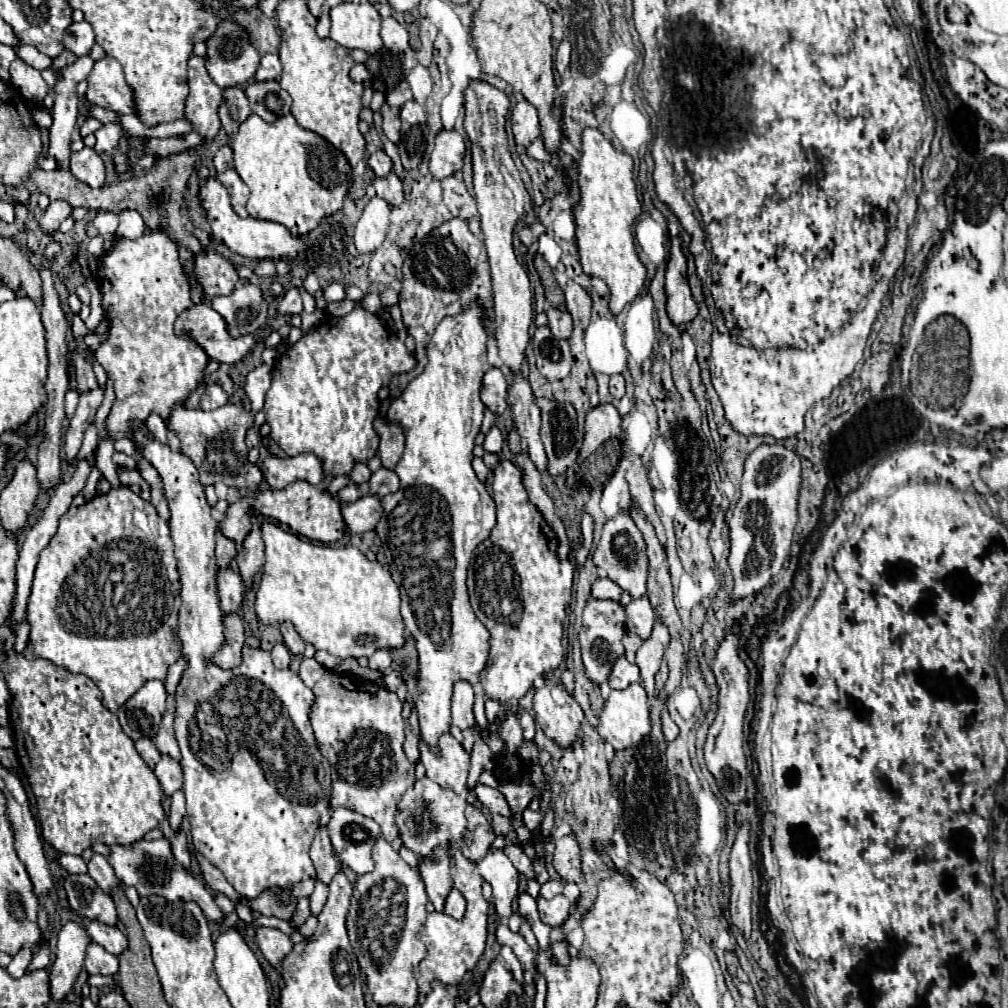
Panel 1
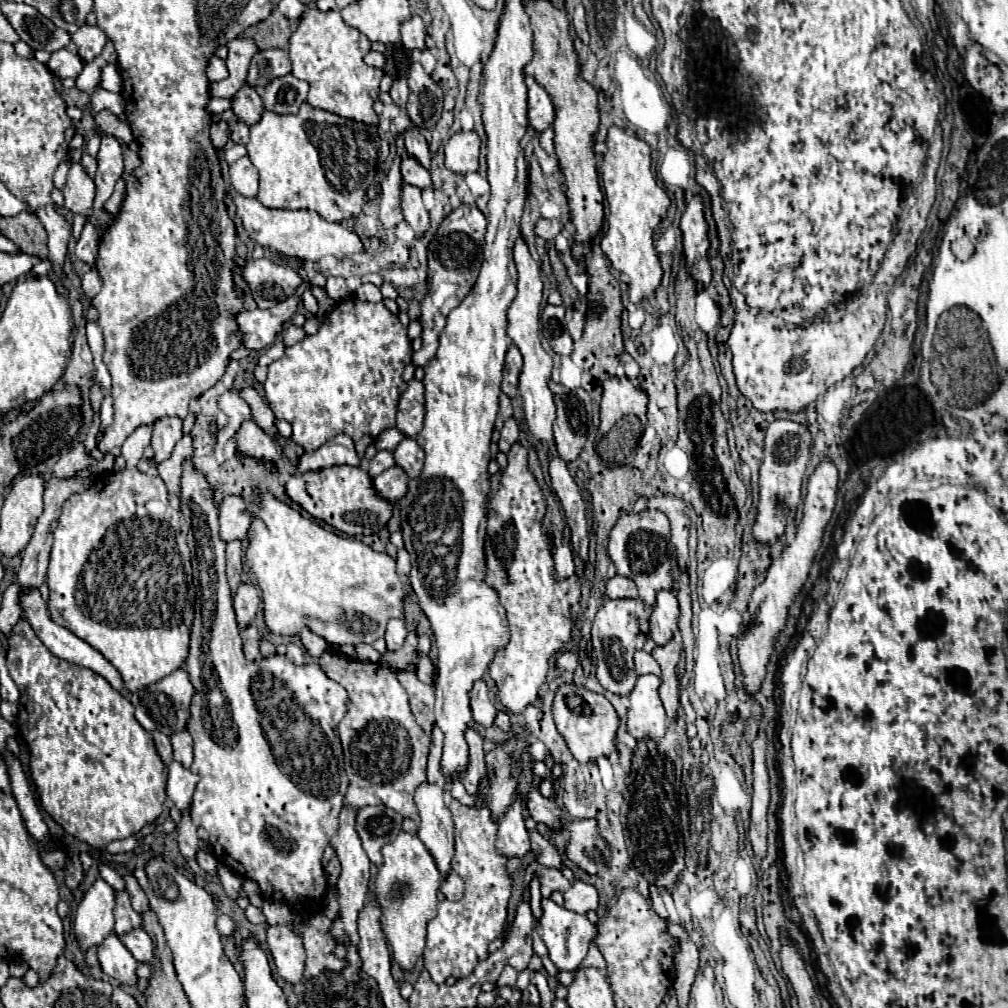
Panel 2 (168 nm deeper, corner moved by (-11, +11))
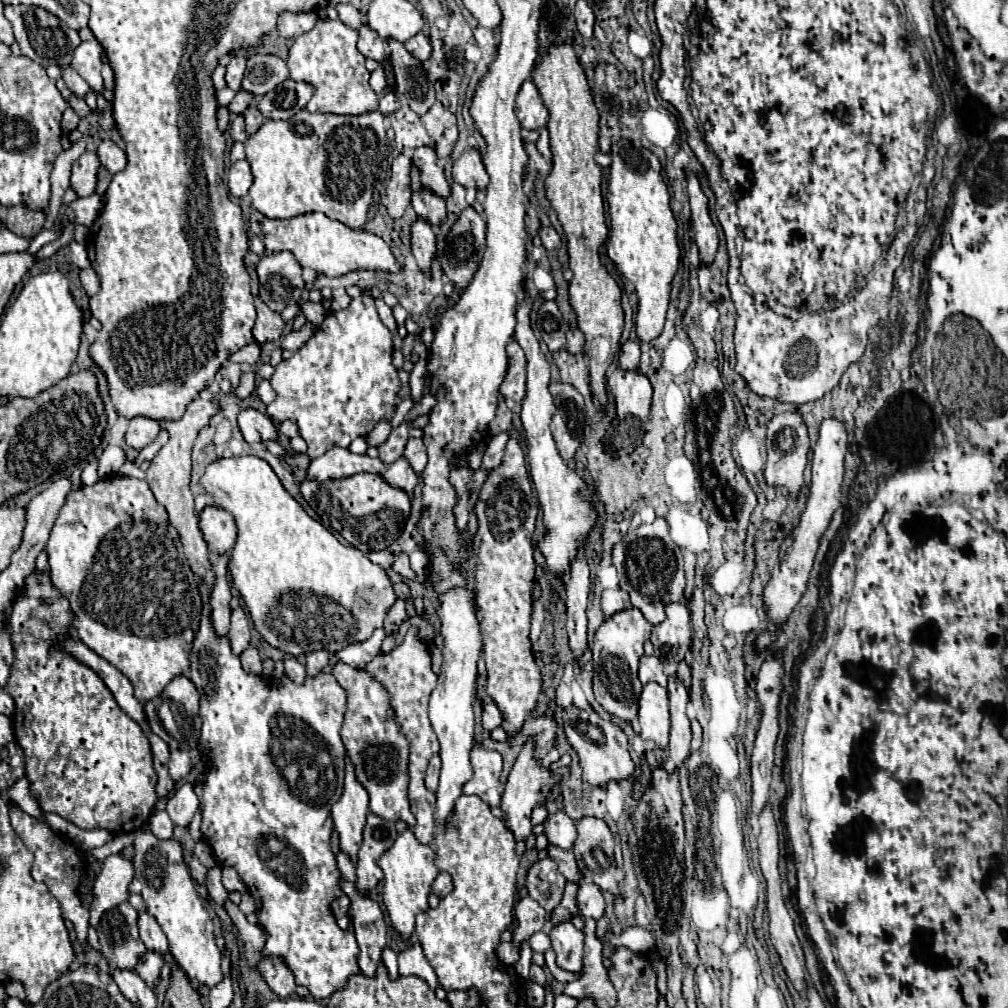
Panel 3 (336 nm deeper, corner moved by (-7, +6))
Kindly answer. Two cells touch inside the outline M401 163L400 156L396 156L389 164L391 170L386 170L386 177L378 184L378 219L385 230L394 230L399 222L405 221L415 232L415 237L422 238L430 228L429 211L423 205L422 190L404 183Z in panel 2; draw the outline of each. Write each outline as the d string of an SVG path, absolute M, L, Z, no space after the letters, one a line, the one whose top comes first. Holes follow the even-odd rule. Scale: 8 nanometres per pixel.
M396 156L390 162L391 170L386 170L386 177L379 182L380 212L378 219L385 230L394 230L399 222L404 221L400 206L400 192L404 186L401 174L402 159Z
M404 183L400 192L400 206L403 211L404 221L415 232L415 237L422 238L429 231L429 211L423 205L420 188Z

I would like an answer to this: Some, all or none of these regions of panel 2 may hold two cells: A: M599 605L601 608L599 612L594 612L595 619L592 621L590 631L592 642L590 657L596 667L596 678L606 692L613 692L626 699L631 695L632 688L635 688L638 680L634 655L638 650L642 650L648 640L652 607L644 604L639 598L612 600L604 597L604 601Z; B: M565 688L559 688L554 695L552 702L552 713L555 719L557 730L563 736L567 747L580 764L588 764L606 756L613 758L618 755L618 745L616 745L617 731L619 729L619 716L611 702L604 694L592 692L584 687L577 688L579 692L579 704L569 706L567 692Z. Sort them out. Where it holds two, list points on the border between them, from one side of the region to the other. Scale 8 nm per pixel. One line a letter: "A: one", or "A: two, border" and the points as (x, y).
A: one
B: one

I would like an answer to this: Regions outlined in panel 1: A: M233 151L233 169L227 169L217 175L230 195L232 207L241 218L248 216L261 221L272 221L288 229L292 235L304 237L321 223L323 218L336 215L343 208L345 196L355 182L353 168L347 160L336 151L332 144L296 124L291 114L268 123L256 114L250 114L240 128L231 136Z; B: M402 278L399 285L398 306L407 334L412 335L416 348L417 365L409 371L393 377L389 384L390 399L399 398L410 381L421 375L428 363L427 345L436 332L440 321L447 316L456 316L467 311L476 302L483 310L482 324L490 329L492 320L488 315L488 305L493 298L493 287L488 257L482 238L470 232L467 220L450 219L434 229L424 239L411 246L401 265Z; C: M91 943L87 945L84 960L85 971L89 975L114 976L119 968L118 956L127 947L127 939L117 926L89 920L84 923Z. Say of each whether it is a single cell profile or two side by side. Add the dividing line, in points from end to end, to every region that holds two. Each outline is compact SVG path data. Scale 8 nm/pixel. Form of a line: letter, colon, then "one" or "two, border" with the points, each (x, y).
A: two, border (233, 168), (247, 187), (246, 210), (249, 215)
B: one
C: two, border (91, 941), (97, 942), (117, 956)

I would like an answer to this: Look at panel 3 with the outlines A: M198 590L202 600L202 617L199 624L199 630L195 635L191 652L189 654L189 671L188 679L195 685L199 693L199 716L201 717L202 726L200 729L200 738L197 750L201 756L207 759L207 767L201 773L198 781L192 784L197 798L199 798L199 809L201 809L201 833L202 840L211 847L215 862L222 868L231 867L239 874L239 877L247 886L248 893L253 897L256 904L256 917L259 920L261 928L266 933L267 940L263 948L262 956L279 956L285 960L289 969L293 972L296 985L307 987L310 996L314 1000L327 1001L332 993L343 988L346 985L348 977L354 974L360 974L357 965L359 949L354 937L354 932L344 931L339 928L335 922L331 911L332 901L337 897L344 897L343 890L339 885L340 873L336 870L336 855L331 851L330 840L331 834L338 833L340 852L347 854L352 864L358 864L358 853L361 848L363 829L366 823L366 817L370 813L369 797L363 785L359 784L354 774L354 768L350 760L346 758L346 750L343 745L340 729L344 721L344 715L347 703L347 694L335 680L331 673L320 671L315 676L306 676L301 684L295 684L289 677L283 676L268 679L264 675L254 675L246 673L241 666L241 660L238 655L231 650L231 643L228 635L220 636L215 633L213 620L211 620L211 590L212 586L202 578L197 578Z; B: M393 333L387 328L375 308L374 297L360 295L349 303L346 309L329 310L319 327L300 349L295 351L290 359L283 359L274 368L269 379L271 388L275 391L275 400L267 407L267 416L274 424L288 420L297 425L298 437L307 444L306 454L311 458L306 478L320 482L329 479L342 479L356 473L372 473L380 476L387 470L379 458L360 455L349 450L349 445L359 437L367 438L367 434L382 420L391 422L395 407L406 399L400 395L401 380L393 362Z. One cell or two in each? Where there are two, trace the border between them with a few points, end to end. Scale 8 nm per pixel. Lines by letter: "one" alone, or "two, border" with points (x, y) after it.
A: two, border (347, 759), (345, 761), (342, 792), (330, 808), (330, 817), (334, 831)
B: two, border (347, 448), (334, 444), (319, 456), (311, 459)

